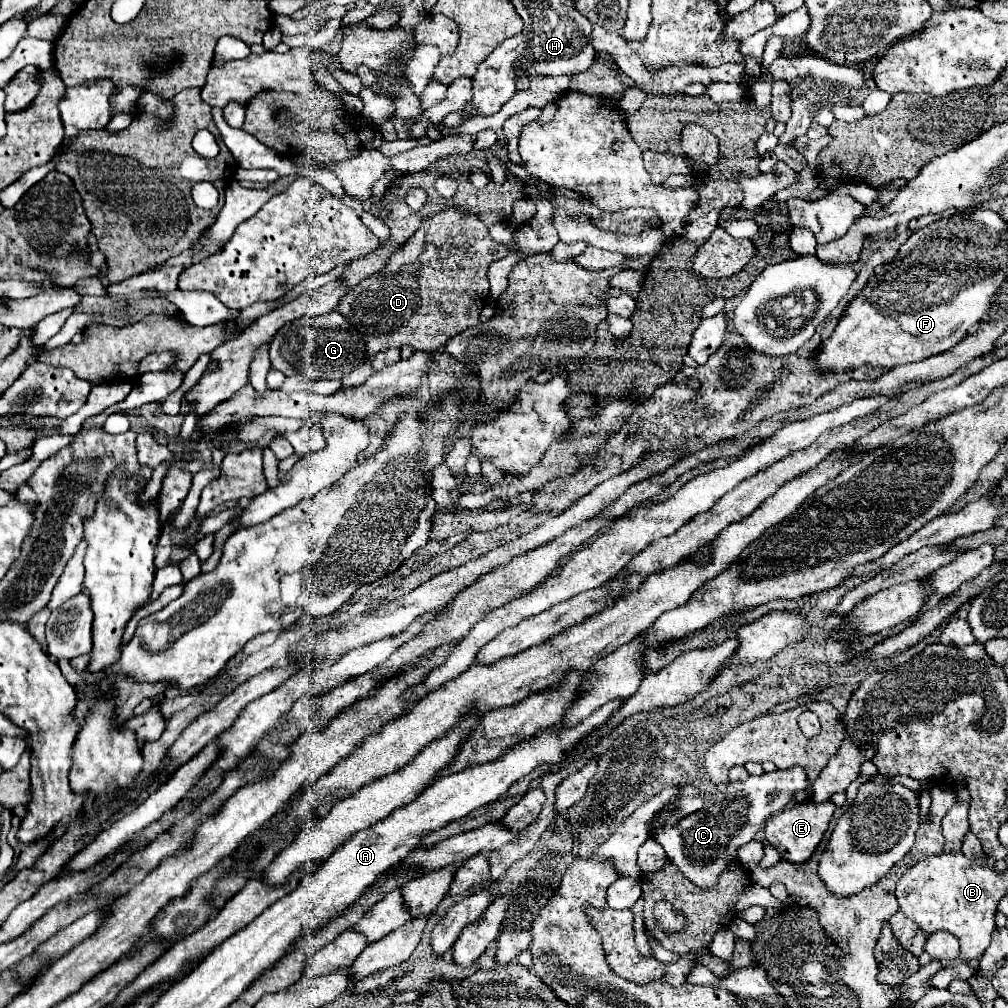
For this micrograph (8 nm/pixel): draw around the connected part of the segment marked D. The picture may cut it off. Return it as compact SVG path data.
M448 208L436 216L422 220L416 234L402 246L394 256L390 256L382 272L374 272L358 286L354 286L338 304L338 312L346 316L352 324L362 324L358 330L368 338L368 354L376 354L388 348L402 348L404 344L414 346L416 350L434 352L444 346L452 336L464 332L470 326L476 326L480 320L480 310L484 300L488 300L488 266L494 260L506 256L506 248L496 244L488 234L488 228L474 216L458 208Z

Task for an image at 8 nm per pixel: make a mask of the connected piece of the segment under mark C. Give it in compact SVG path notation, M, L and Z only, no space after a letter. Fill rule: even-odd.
M802 766L788 770L776 770L762 776L748 776L746 780L728 782L728 794L724 802L712 806L706 812L694 812L682 818L676 826L664 826L652 832L652 838L666 850L666 856L680 872L700 888L712 888L718 876L732 864L738 862L736 852L742 844L752 842L756 832L764 828L766 820L782 812L798 790L808 788L806 772Z

